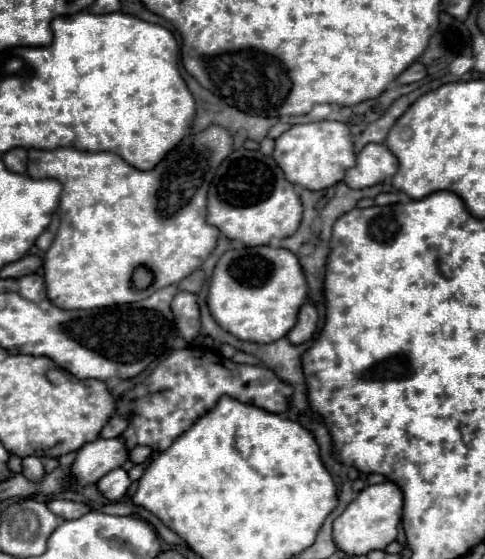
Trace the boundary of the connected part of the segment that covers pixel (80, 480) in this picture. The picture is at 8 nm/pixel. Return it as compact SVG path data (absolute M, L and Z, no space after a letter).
M122 437L96 439L78 449L72 473L78 485L92 485L112 469L122 467L128 461L126 441Z

